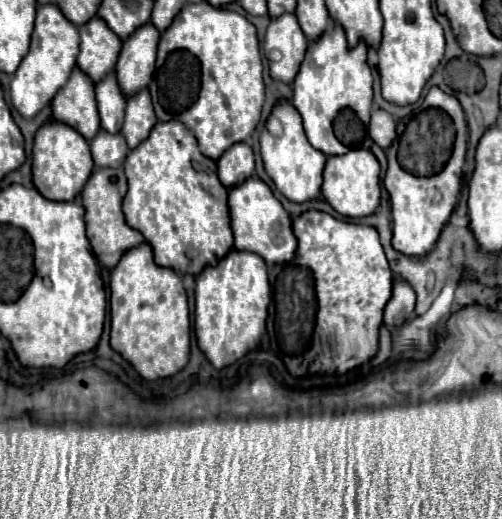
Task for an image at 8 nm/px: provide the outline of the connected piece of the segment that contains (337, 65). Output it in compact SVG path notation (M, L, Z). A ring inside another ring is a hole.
M336 24L332 30L326 30L318 40L308 44L306 58L294 80L292 104L302 114L306 136L316 150L328 156L348 152L348 146L344 146L334 136L334 130L332 130L332 120L342 108L354 110L358 118L362 118L362 122L370 120L372 72L366 62L366 52L368 52L366 42L360 42L354 48L348 48L344 28Z

